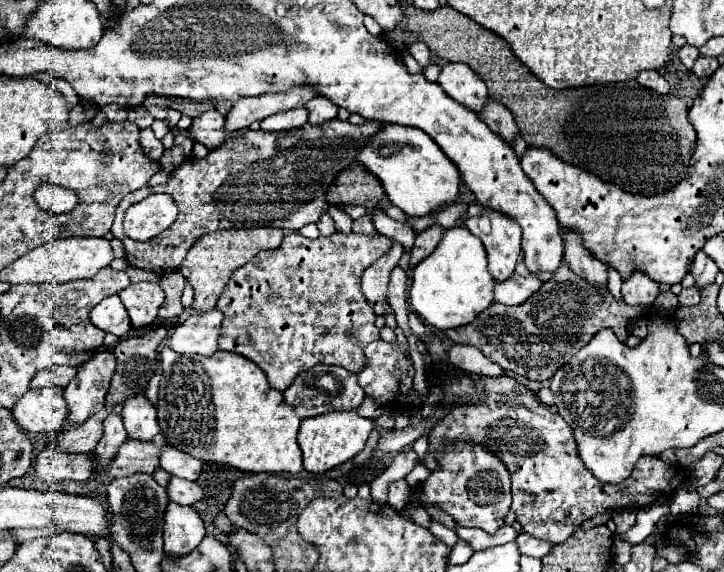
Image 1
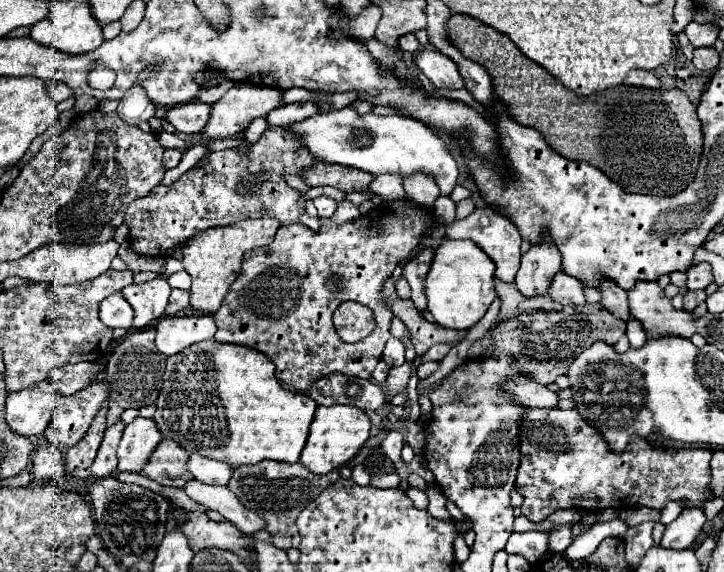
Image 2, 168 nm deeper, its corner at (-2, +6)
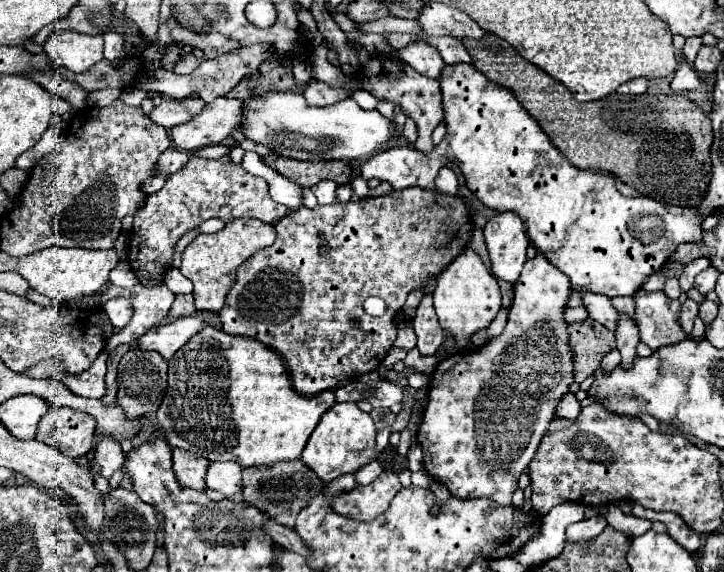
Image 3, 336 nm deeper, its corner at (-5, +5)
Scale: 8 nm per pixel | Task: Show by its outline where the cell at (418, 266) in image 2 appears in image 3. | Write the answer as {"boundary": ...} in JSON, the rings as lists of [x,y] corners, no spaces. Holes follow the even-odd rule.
{"boundary":[[[425,294],[417,306],[417,314],[413,318],[413,330],[417,334],[417,348],[421,354],[435,354],[437,348],[445,340],[445,332],[435,316],[431,294]]]}

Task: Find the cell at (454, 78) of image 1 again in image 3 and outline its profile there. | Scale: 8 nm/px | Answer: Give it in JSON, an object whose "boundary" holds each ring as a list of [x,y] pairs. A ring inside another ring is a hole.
{"boundary":[[[425,40],[413,42],[413,46],[409,46],[405,50],[399,50],[399,54],[419,74],[425,74],[425,76],[435,78],[435,80],[441,76],[441,72],[445,68],[445,60],[441,58],[439,50],[429,46]]]}

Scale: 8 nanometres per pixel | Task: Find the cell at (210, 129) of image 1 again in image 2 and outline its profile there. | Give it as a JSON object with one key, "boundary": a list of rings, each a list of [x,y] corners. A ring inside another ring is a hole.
{"boundary":[[[198,99],[186,103],[186,105],[176,105],[172,109],[166,111],[164,119],[176,127],[178,133],[188,133],[188,135],[194,135],[194,133],[200,133],[206,125],[210,117],[210,105],[206,103],[200,103]]]}

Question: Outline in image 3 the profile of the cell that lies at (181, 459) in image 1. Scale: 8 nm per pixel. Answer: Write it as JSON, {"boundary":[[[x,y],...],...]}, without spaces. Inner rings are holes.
{"boundary":[[[211,462],[205,472],[205,484],[209,490],[231,498],[241,492],[241,466],[237,462]]]}

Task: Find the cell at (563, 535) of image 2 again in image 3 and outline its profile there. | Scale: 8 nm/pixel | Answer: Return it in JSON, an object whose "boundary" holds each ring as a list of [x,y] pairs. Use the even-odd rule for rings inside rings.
{"boundary":[[[603,516],[585,518],[585,520],[569,526],[569,530],[567,530],[567,542],[575,544],[575,542],[581,542],[581,540],[591,540],[597,534],[601,534],[605,526],[607,526],[607,522],[605,522]]]}

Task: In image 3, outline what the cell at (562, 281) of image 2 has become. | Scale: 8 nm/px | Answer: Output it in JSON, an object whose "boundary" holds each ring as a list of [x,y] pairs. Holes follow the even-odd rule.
{"boundary":[[[581,292],[581,302],[587,308],[589,318],[603,322],[609,330],[615,330],[615,320],[617,320],[617,310],[613,308],[611,300],[601,294],[593,292]]]}

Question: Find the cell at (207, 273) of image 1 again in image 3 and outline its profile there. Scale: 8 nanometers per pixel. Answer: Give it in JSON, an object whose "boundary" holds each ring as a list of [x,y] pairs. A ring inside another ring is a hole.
{"boundary":[[[229,220],[223,230],[215,234],[199,234],[183,252],[181,272],[193,282],[193,296],[197,310],[211,310],[219,312],[225,304],[225,296],[235,284],[237,268],[255,252],[271,246],[275,242],[275,228],[273,224],[261,220]]]}

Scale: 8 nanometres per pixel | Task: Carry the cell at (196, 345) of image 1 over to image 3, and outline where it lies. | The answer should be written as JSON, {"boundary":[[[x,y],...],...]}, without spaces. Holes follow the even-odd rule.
{"boundary":[[[197,316],[177,318],[177,320],[169,322],[169,324],[151,328],[147,334],[143,334],[137,340],[137,346],[141,350],[155,350],[165,360],[171,360],[173,354],[181,346],[185,346],[189,342],[189,338],[193,338],[193,334],[203,330],[203,326],[205,326],[205,322],[201,318],[197,318]]]}

